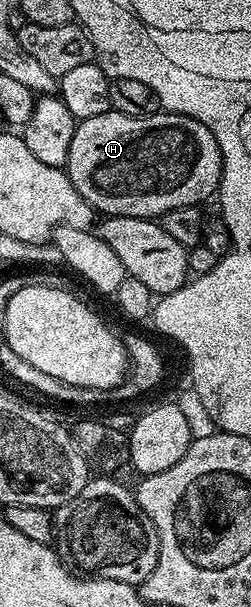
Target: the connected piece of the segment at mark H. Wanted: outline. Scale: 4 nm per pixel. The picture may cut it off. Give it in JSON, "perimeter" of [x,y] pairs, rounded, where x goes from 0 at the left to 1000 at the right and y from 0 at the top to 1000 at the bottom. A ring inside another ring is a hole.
{"perimeter":[[[446,178],[430,186],[375,189],[375,196],[307,199],[295,231],[279,236],[279,255],[271,257],[263,283],[275,295],[295,301],[295,308],[327,321],[327,328],[359,333],[386,353],[434,357],[582,357],[594,361],[633,361],[649,357],[661,348],[693,348],[693,341],[809,339],[809,331],[841,318],[849,323],[873,313],[876,295],[892,290],[892,270],[884,269],[884,255],[876,254],[876,244],[853,229],[853,222],[817,206],[789,203],[789,196],[757,196],[741,189],[709,189],[705,186],[673,186],[665,183],[602,186],[578,193],[538,193],[534,189],[486,189],[462,180]]]}

